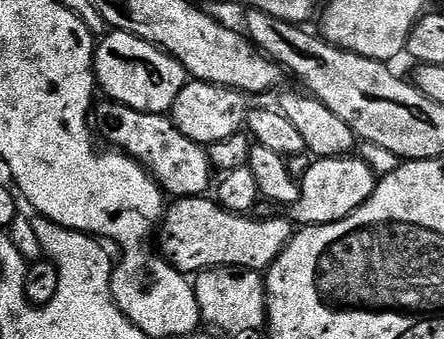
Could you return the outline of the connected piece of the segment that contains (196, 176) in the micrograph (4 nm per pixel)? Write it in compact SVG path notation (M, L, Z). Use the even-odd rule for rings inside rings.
M103 103L95 105L94 124L98 132L100 127L101 134L112 143L109 145L113 149L123 150L139 162L169 197L204 196L207 193L214 169L208 162L205 145L186 138L186 134L175 128L167 115L139 112L124 104Z

